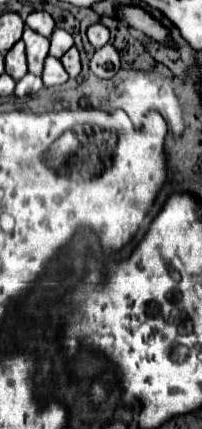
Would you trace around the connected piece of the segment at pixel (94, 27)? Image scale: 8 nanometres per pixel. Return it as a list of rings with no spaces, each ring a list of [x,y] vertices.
[[[92,23],[92,25],[88,27],[86,35],[88,35],[88,41],[90,41],[96,49],[98,49],[98,47],[104,47],[104,45],[110,41],[110,31],[108,31],[108,27],[102,25],[102,23]]]

